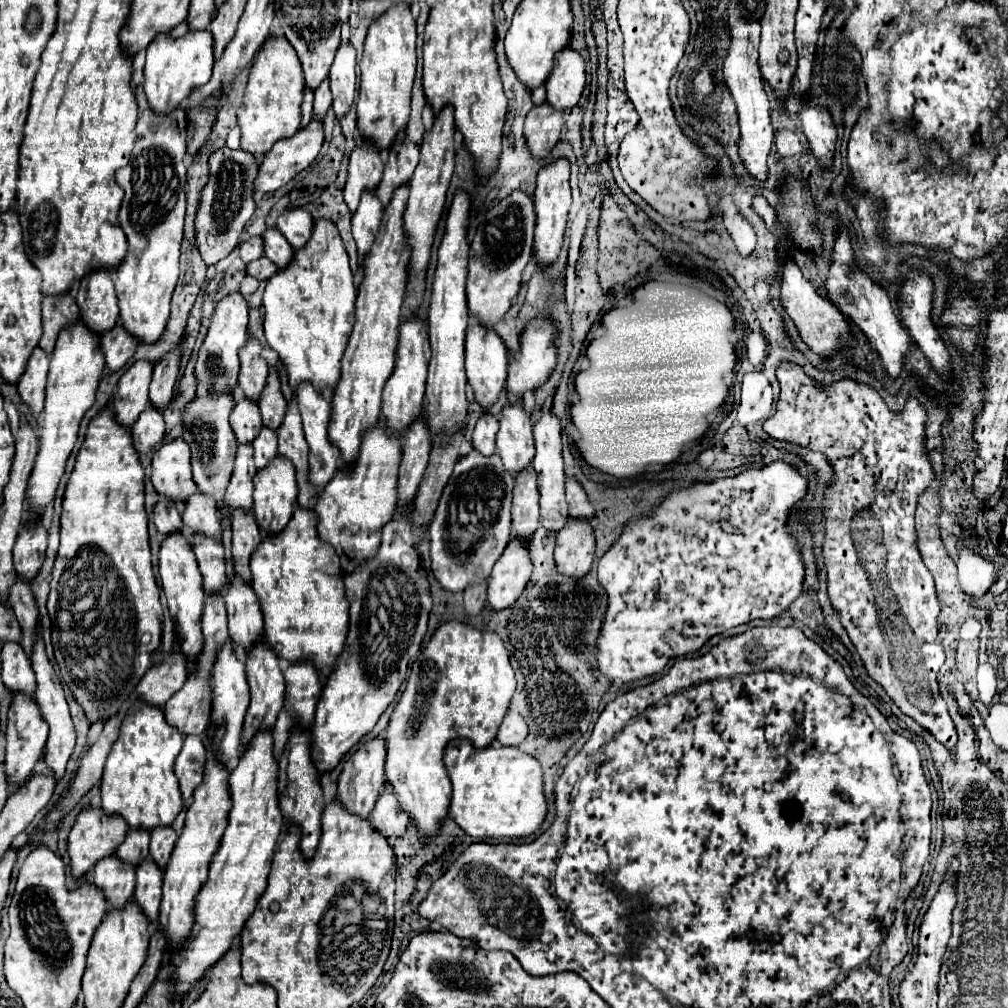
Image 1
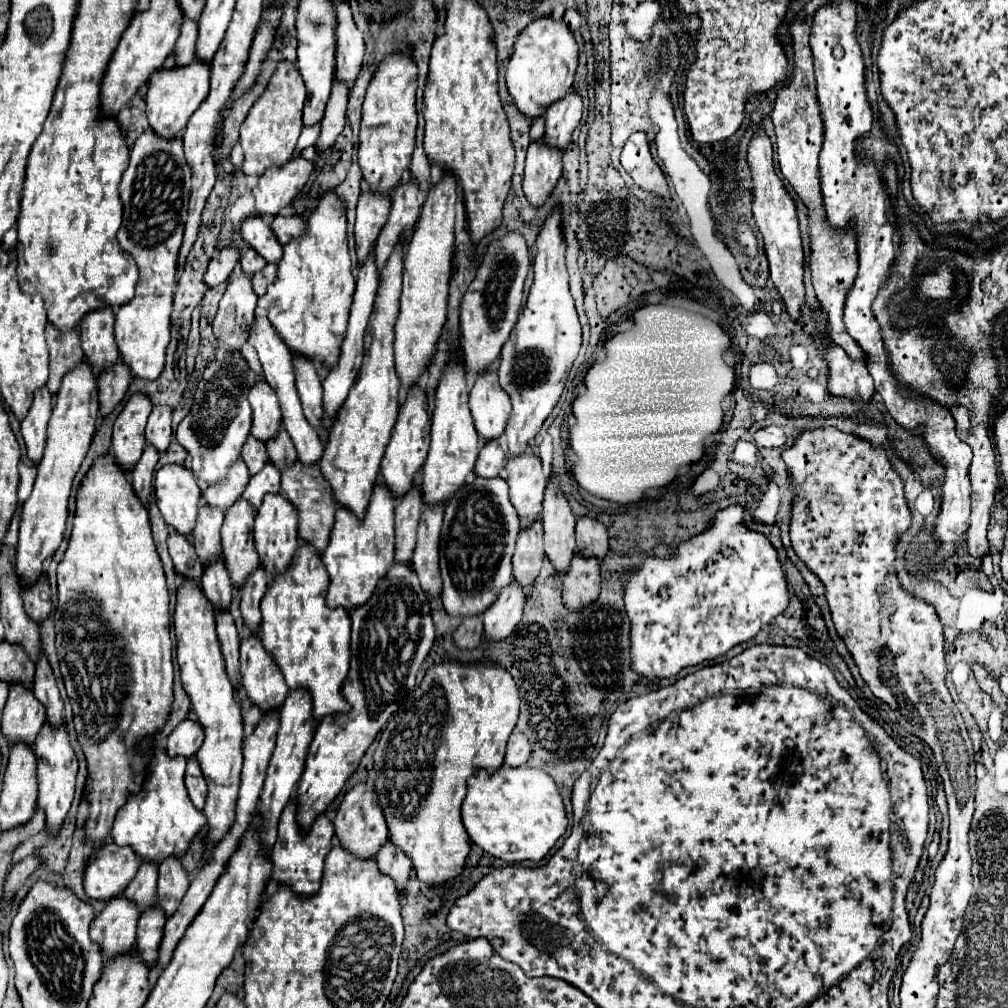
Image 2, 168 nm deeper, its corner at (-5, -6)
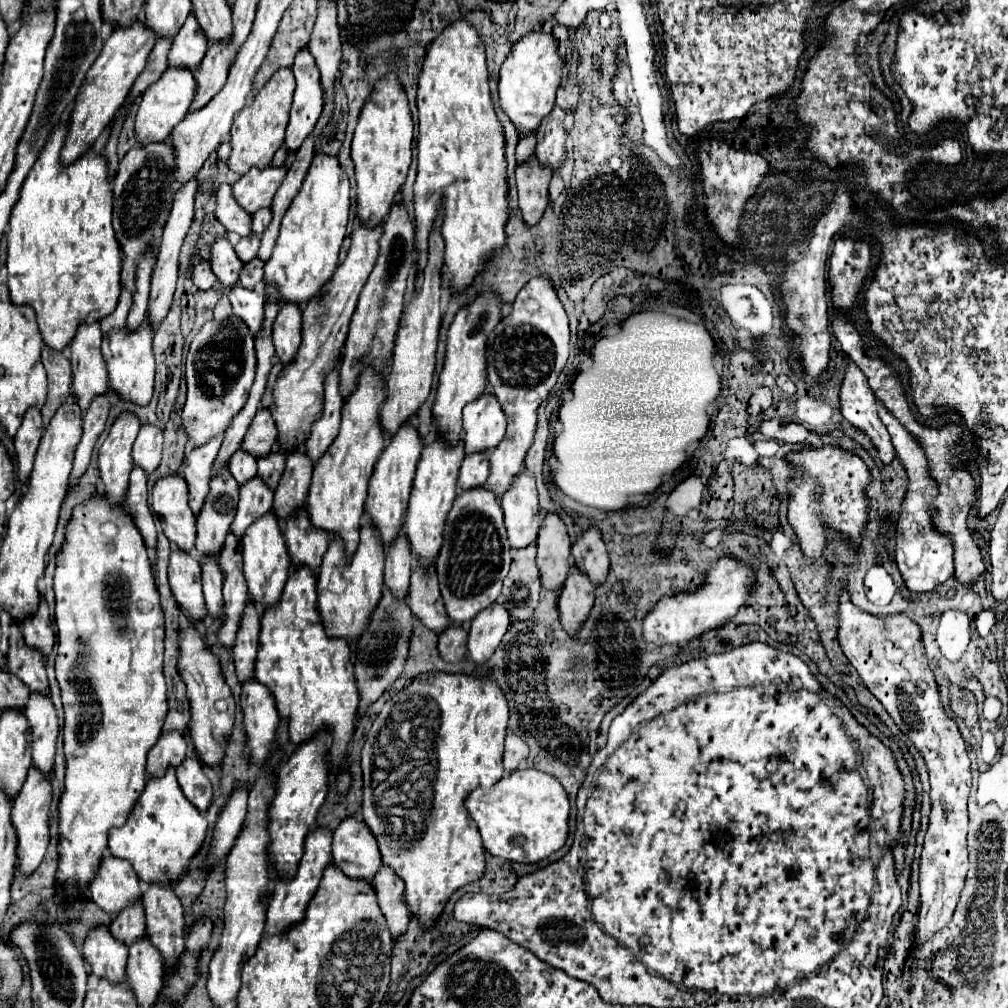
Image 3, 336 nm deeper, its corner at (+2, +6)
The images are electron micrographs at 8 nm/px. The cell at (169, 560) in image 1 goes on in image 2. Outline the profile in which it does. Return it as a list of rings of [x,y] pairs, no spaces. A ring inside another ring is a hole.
[[[187,578],[183,580],[183,586],[177,592],[175,636],[177,636],[177,662],[181,670],[181,682],[183,682],[185,692],[191,698],[193,712],[199,724],[203,724],[203,732],[205,732],[203,746],[199,748],[195,758],[203,770],[203,776],[209,788],[207,802],[203,808],[203,814],[207,816],[207,822],[209,822],[207,838],[209,842],[219,842],[229,832],[235,820],[239,774],[241,774],[241,764],[243,764],[243,754],[241,754],[243,720],[241,720],[239,704],[233,694],[233,686],[239,688],[239,682],[241,682],[239,636],[237,636],[237,628],[235,628],[231,614],[229,612],[215,614],[203,590],[199,590],[195,582]],[[215,626],[217,626],[217,632],[215,632]],[[219,642],[221,642],[221,648],[219,648]],[[225,666],[227,666],[227,672],[225,672]],[[229,680],[233,682],[233,686]]]

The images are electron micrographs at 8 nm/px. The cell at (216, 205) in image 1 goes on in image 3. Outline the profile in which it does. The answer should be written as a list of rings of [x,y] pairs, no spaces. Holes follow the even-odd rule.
[[[200,260],[194,268],[192,268],[192,282],[200,288],[200,290],[208,290],[214,286],[216,276],[210,268],[210,260]]]

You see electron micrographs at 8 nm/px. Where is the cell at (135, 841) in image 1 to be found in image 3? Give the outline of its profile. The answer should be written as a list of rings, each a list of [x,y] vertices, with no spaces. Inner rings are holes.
[[[136,900],[136,902],[128,904],[120,914],[116,914],[116,918],[110,924],[110,930],[116,938],[124,940],[126,944],[130,944],[132,940],[144,936],[146,920],[144,920],[142,900]]]

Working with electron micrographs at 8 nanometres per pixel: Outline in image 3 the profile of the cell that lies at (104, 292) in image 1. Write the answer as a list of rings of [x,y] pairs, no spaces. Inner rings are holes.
[[[82,322],[70,342],[72,362],[72,392],[78,396],[82,410],[88,408],[90,400],[108,388],[108,368],[100,352],[102,330],[100,322]]]

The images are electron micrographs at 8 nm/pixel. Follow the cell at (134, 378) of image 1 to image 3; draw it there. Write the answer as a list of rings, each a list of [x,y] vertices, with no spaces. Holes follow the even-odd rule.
[[[122,412],[110,428],[98,454],[98,468],[102,482],[106,486],[106,496],[112,502],[124,502],[124,492],[128,488],[128,476],[134,466],[132,444],[136,440],[140,420],[134,412]]]

